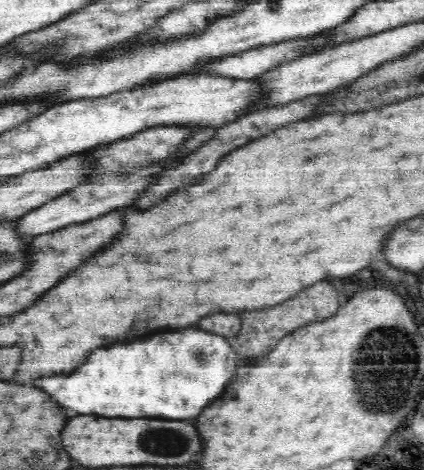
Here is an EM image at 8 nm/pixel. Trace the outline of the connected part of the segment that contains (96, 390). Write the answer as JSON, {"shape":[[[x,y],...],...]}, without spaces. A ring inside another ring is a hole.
{"shape":[[[181,329],[155,335],[145,341],[129,345],[113,345],[109,349],[93,351],[87,361],[71,375],[39,377],[28,385],[47,391],[59,405],[77,413],[95,413],[103,417],[163,417],[163,419],[191,419],[211,405],[235,377],[237,353],[221,335],[211,335],[199,329]]]}

